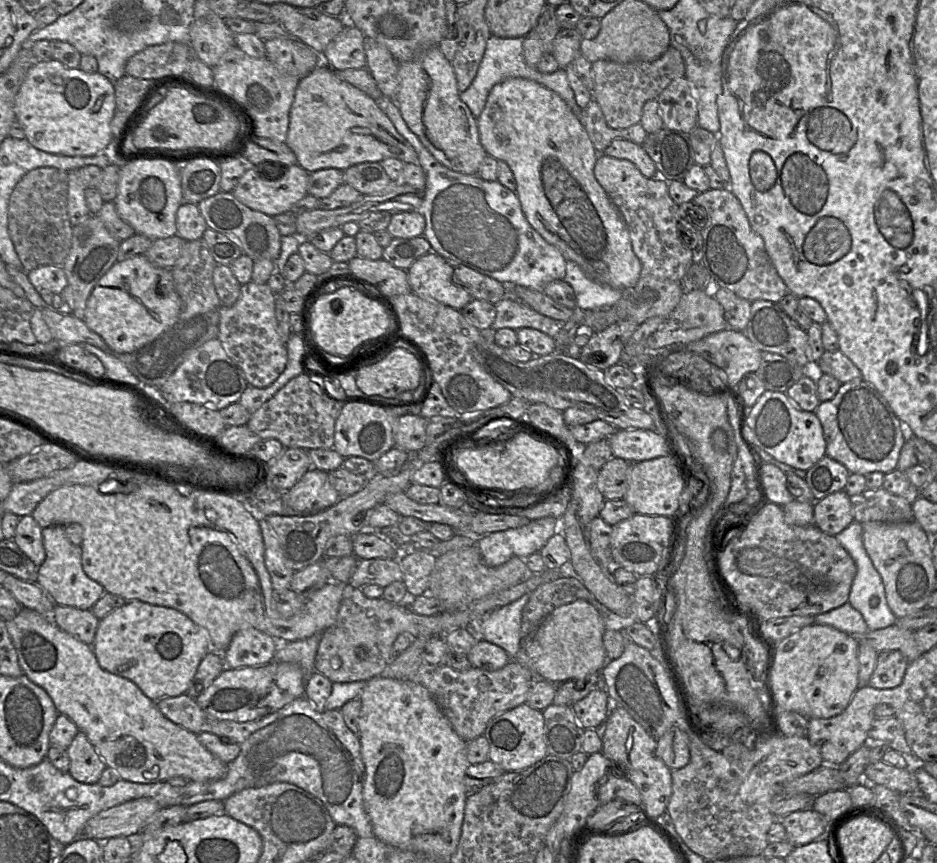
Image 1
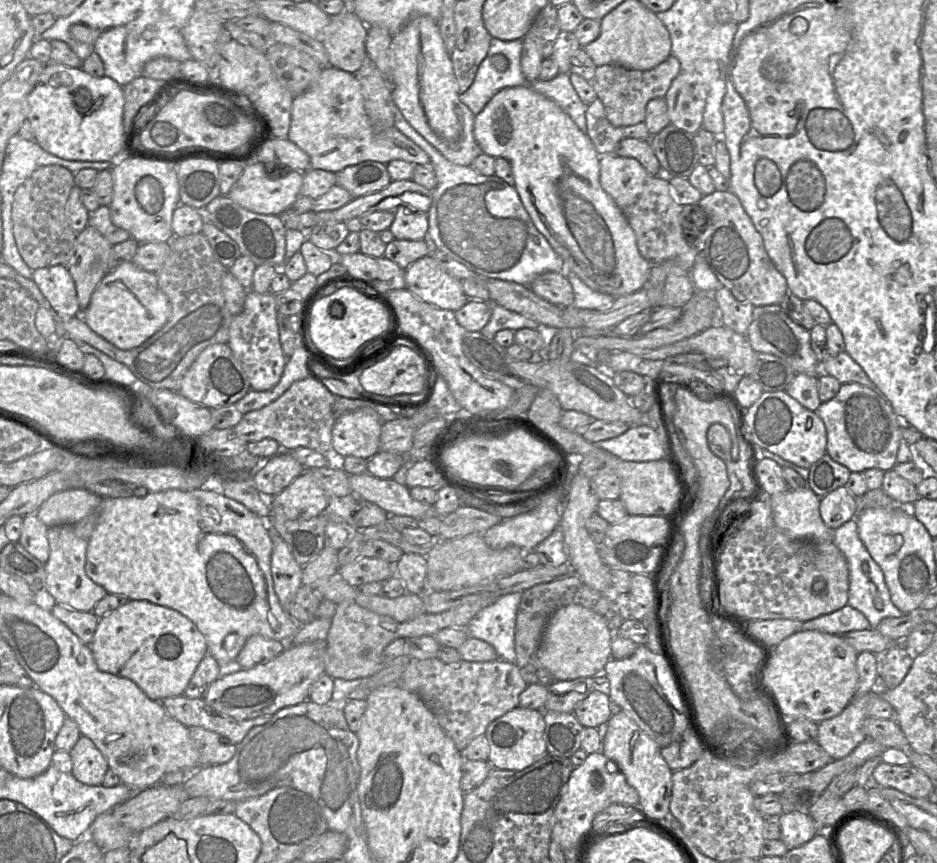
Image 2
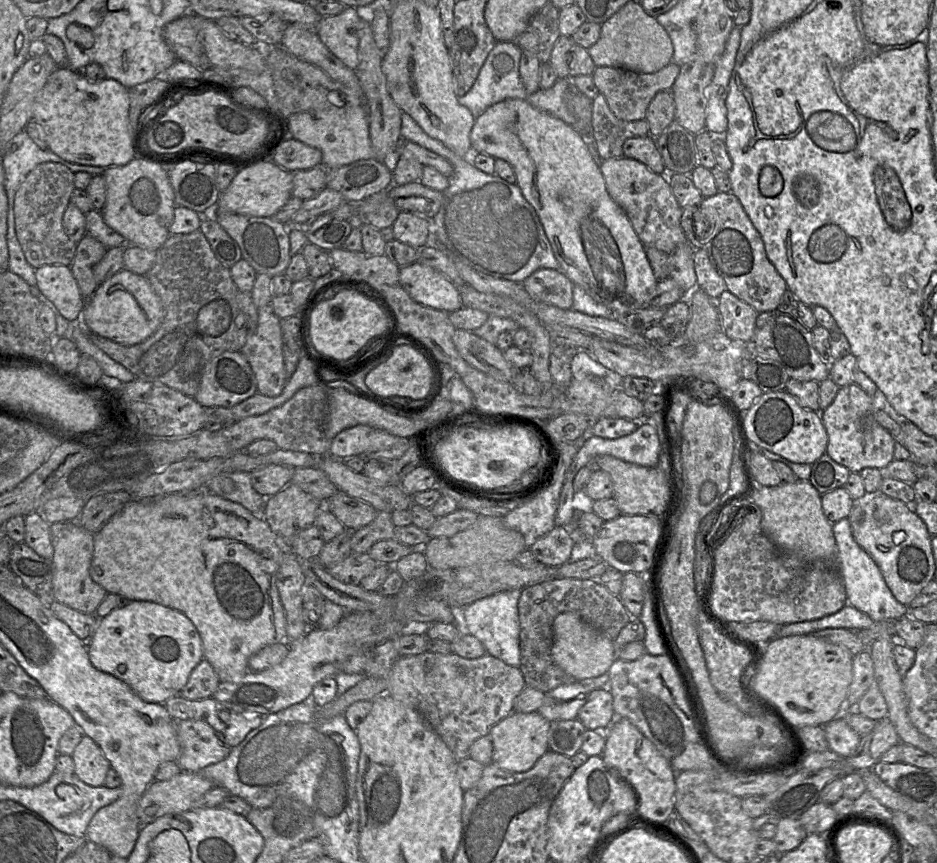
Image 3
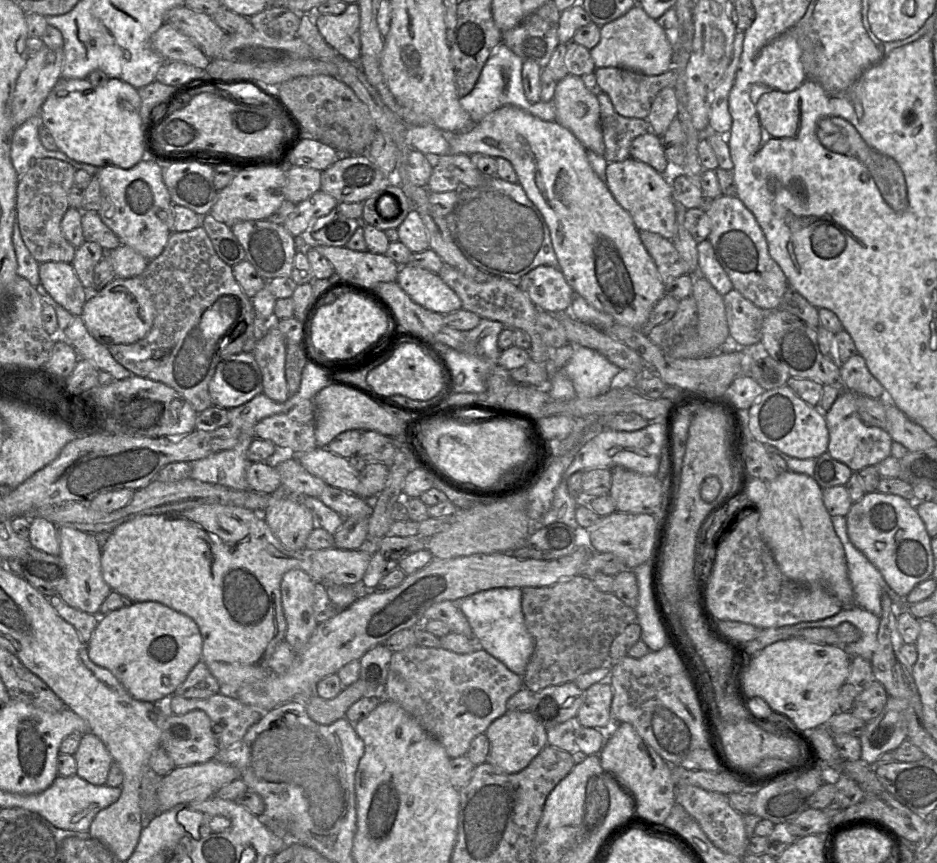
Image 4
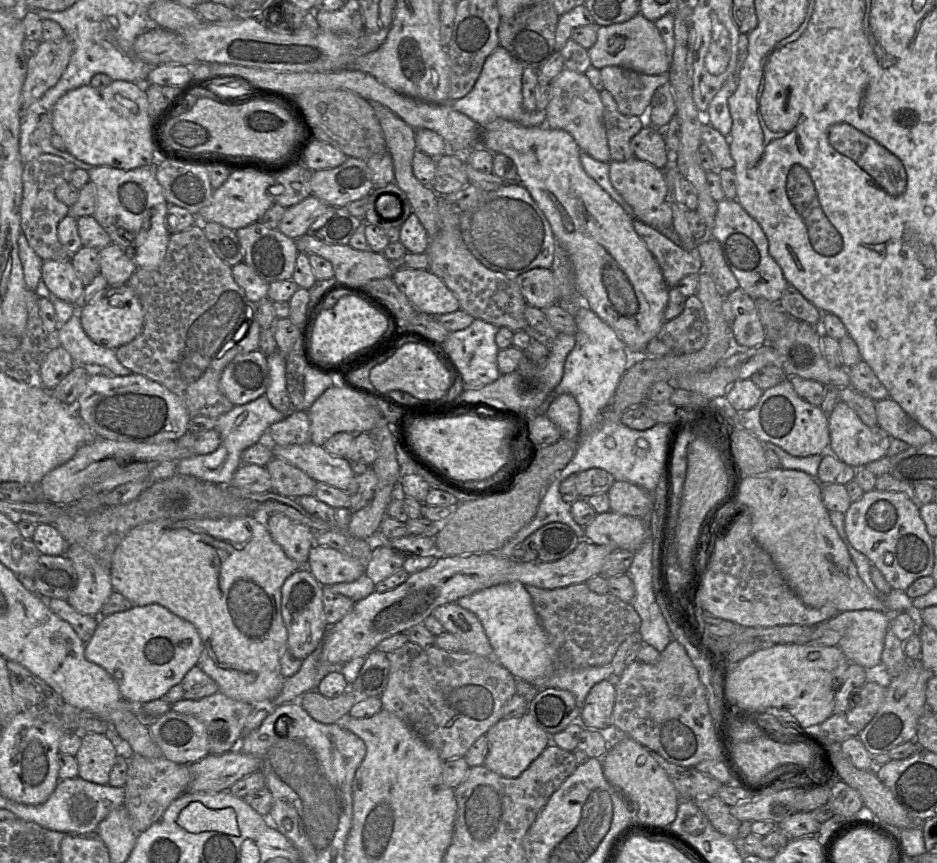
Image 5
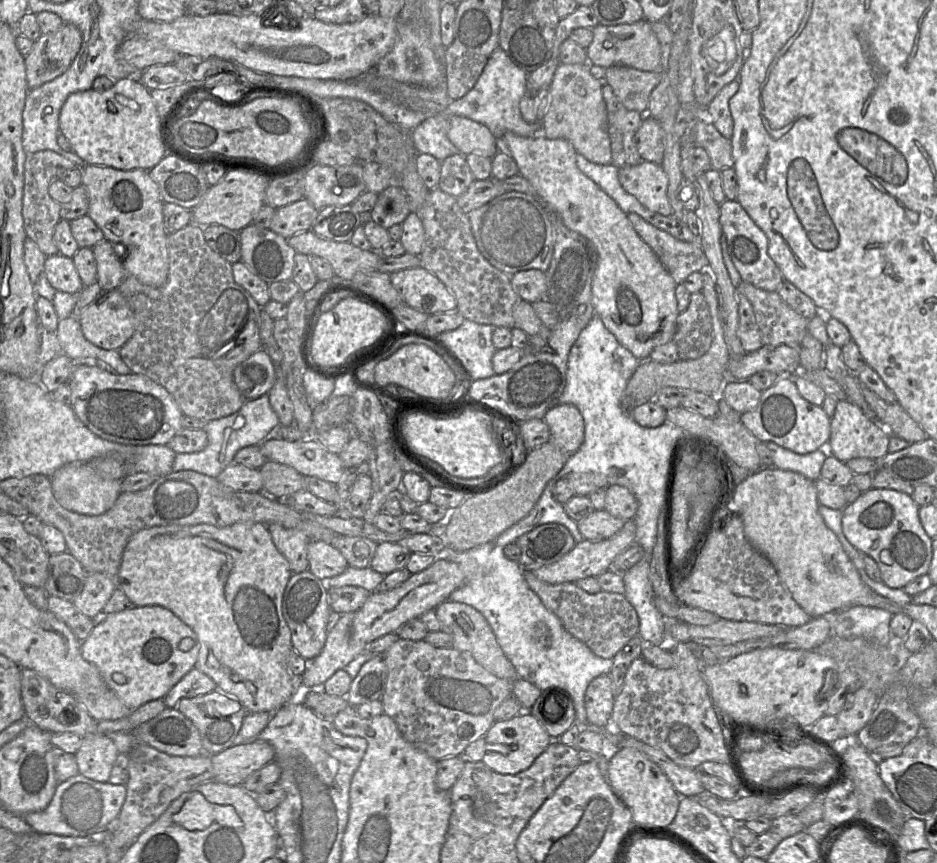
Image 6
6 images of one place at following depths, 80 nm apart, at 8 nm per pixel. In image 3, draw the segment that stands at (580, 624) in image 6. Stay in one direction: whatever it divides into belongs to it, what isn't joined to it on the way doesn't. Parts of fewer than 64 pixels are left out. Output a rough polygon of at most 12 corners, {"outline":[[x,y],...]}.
{"outline":[[598,579],[521,590],[527,687],[577,680],[551,658],[554,619],[576,612],[613,641],[632,619]]}

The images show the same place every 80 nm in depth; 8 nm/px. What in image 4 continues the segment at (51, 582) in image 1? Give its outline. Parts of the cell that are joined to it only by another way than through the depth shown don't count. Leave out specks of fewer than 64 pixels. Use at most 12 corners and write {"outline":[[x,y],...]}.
{"outline":[[57,526],[66,581],[58,596],[98,615],[112,591],[96,534]]}

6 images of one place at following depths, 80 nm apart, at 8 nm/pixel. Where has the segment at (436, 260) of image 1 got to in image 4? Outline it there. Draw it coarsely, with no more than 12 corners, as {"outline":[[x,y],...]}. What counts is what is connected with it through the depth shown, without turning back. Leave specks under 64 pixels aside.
{"outline":[[400,266],[396,282],[442,315],[462,301],[435,272]]}

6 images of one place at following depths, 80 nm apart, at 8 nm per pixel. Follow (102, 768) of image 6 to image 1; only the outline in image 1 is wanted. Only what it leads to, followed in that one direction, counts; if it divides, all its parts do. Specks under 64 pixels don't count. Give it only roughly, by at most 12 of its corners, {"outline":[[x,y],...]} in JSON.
{"outline":[[82,731],[67,752],[68,773],[98,783],[107,766]]}

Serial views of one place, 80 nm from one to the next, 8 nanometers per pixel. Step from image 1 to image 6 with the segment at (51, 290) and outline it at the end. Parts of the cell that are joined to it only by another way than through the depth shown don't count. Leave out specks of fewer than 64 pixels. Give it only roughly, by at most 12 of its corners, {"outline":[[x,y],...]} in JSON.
{"outline":[[48,256],[43,274],[56,291],[84,288],[73,259]]}

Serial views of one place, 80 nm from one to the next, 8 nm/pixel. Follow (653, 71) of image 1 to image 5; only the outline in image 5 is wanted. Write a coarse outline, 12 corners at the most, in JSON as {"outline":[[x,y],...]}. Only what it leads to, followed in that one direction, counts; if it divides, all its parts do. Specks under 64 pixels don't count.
{"outline":[[600,69],[621,113],[646,117],[669,74]]}

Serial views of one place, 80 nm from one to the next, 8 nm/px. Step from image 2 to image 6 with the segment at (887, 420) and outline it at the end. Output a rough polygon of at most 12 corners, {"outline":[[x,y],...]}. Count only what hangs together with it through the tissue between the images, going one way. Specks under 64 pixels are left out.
{"outline":[[849,399],[831,418],[842,462],[888,453],[890,433]]}

